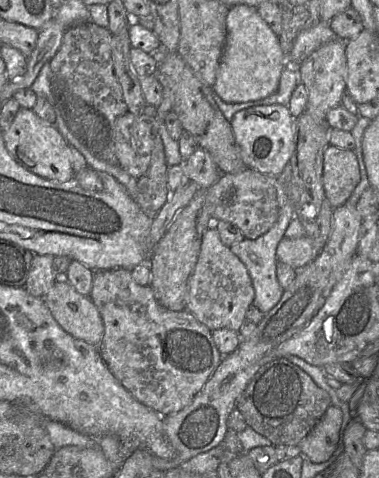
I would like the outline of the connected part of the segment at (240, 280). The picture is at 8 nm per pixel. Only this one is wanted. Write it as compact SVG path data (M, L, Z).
M213 220L203 233L198 259L189 278L186 309L210 331L222 328L238 331L253 303L254 288L246 266L222 243L212 223Z

